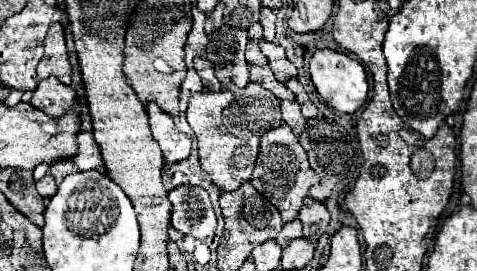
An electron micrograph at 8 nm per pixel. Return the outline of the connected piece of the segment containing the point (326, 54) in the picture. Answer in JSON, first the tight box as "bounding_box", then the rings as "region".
{"bounding_box":[309,48,369,114],"region":[[[329,48],[315,50],[315,54],[311,56],[311,62],[309,62],[309,74],[311,74],[311,80],[317,88],[317,92],[321,94],[321,98],[331,108],[335,108],[339,112],[353,114],[367,100],[369,84],[367,84],[365,68],[357,60],[353,60],[351,56],[347,56],[343,52],[329,50]]]}

